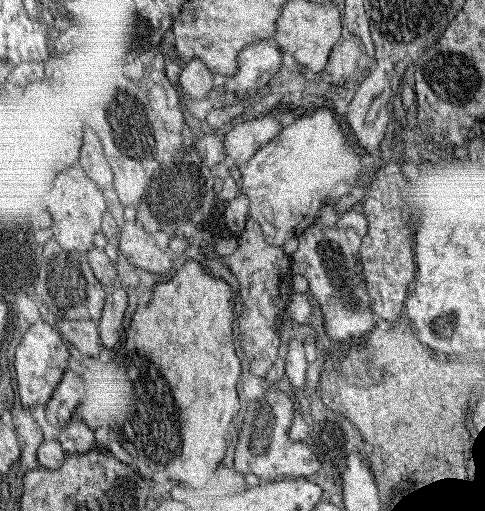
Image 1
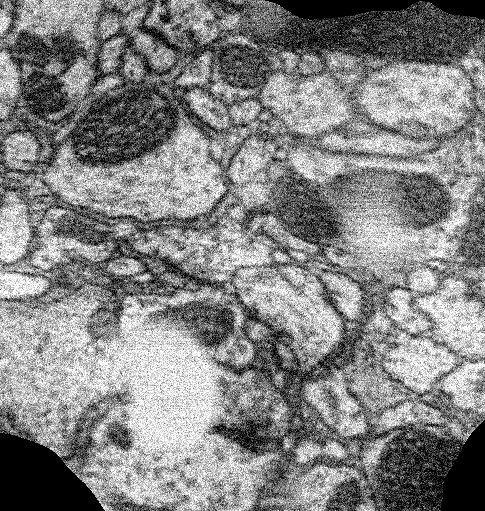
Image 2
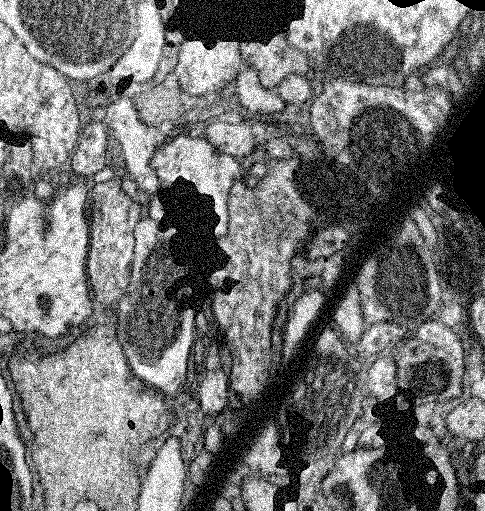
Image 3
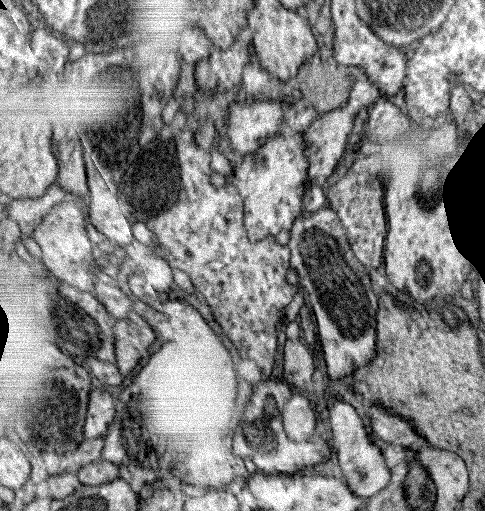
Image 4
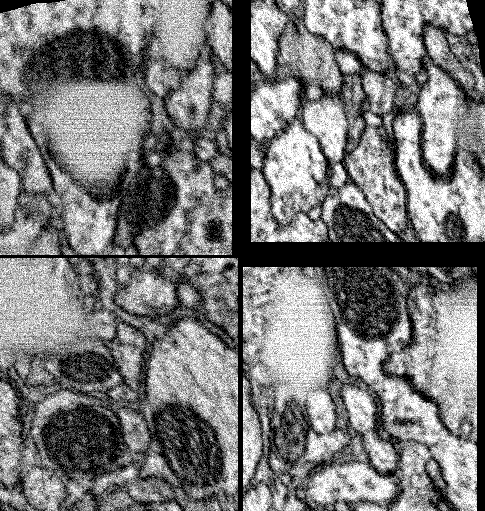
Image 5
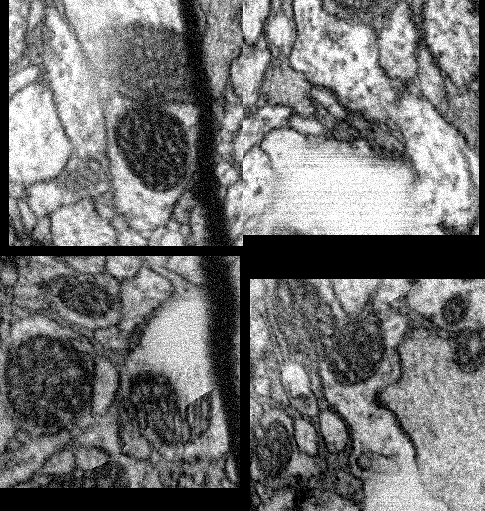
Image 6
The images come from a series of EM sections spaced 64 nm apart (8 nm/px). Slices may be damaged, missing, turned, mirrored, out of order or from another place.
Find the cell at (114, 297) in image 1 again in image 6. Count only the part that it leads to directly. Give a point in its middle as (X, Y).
(148, 291)

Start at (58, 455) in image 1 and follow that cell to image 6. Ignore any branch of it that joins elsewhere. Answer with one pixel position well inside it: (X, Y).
(62, 464)

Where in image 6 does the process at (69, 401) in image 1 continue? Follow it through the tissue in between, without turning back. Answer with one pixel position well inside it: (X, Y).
(106, 381)

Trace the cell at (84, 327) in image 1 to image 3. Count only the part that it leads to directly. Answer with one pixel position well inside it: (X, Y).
(381, 334)

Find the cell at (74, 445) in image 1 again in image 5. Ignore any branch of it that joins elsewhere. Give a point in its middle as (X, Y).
(153, 490)

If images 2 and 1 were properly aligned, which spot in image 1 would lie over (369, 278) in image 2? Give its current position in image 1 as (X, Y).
(224, 124)

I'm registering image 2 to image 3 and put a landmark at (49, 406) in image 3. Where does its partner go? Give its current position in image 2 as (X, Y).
(36, 412)

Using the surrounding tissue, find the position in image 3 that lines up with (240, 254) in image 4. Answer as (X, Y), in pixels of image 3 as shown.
(244, 253)

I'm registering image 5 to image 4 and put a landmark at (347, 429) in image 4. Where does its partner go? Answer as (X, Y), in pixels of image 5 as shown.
(365, 417)

